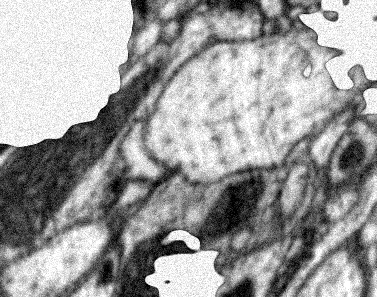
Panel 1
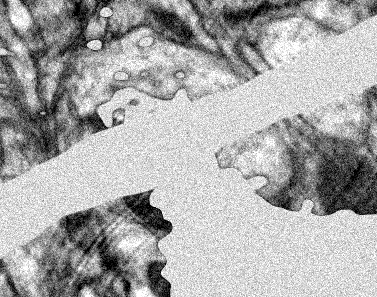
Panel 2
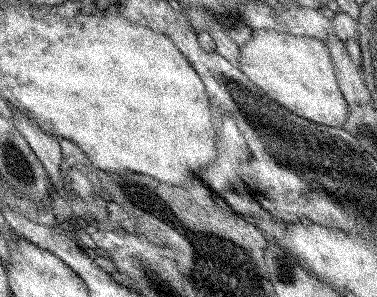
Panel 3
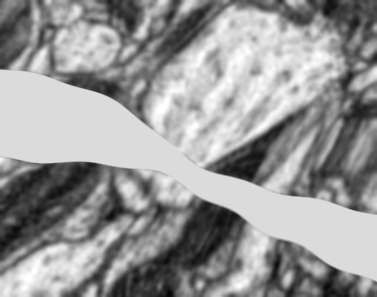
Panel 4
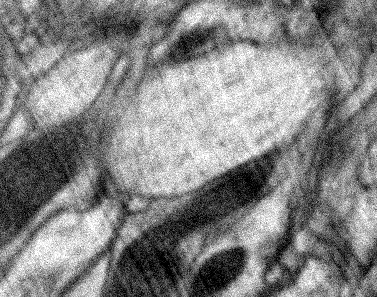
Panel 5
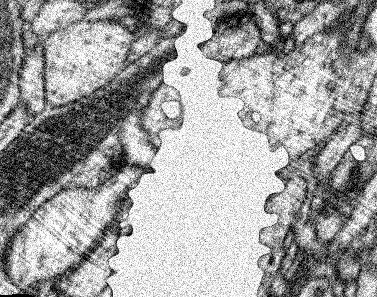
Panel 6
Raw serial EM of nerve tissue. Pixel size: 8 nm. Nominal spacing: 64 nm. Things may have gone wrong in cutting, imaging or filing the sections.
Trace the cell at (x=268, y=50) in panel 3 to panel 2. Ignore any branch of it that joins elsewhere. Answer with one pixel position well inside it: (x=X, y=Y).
(x=336, y=106)

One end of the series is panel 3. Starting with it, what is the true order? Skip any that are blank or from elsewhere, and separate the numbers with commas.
3, 1, 6, 4, 5, 2

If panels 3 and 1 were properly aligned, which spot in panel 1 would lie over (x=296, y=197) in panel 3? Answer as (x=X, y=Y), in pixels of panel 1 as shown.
(x=82, y=199)

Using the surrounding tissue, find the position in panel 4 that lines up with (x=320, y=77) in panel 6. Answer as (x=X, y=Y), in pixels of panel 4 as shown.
(x=336, y=41)

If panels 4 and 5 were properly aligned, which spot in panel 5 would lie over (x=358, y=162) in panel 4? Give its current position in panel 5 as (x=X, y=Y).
(x=343, y=188)

